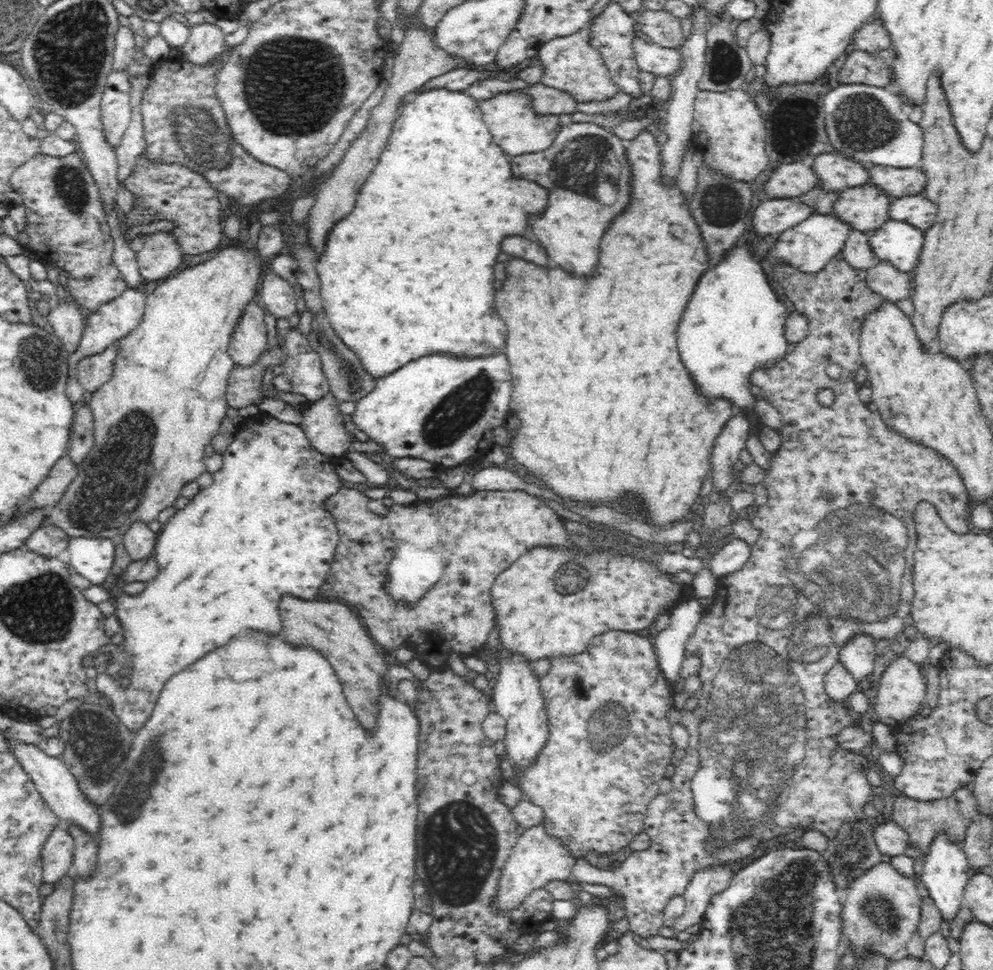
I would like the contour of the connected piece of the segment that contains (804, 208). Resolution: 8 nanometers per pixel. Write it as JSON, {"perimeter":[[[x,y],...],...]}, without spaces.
{"perimeter":[[[800,197],[766,200],[754,212],[754,234],[780,235],[814,213],[814,207],[802,203]]]}

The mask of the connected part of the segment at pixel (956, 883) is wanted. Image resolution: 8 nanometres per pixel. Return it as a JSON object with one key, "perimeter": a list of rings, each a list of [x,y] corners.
{"perimeter":[[[938,833],[934,837],[933,844],[925,857],[926,862],[924,862],[924,867],[921,871],[922,882],[928,895],[930,895],[936,907],[940,909],[942,920],[950,922],[960,910],[960,907],[964,905],[965,888],[974,871],[969,866],[968,858],[963,852],[962,842],[950,839],[948,833]]]}

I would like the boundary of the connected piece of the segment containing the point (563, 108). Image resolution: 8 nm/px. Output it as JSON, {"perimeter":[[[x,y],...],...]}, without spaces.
{"perimeter":[[[539,82],[528,88],[526,93],[532,97],[532,107],[536,113],[559,115],[576,111],[576,99],[568,92]]]}

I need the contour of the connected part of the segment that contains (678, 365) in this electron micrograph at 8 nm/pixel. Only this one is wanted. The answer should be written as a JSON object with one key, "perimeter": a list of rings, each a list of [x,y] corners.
{"perimeter":[[[642,129],[635,138],[622,139],[622,142],[625,157],[631,166],[632,200],[630,200],[630,206],[622,214],[618,214],[610,224],[610,228],[606,230],[600,242],[600,260],[594,274],[590,278],[576,278],[555,265],[543,268],[518,258],[506,262],[506,280],[502,284],[502,290],[496,292],[495,306],[508,329],[505,346],[510,360],[512,386],[514,386],[510,408],[522,420],[522,426],[518,430],[520,436],[510,438],[508,447],[511,448],[512,458],[522,464],[526,470],[542,478],[550,486],[548,490],[552,490],[554,494],[576,496],[572,500],[580,500],[580,502],[606,502],[606,504],[614,504],[614,502],[620,504],[624,500],[624,494],[632,494],[632,496],[638,494],[636,498],[642,500],[640,505],[644,511],[644,517],[647,517],[655,528],[662,528],[688,515],[692,504],[699,496],[704,478],[711,470],[710,458],[716,437],[736,411],[730,400],[706,397],[696,389],[698,385],[694,385],[694,379],[682,364],[678,346],[676,346],[676,330],[678,330],[682,312],[694,292],[698,278],[712,266],[700,227],[696,225],[694,217],[690,214],[688,200],[680,192],[677,183],[664,183],[662,179],[660,145],[654,134]]]}

